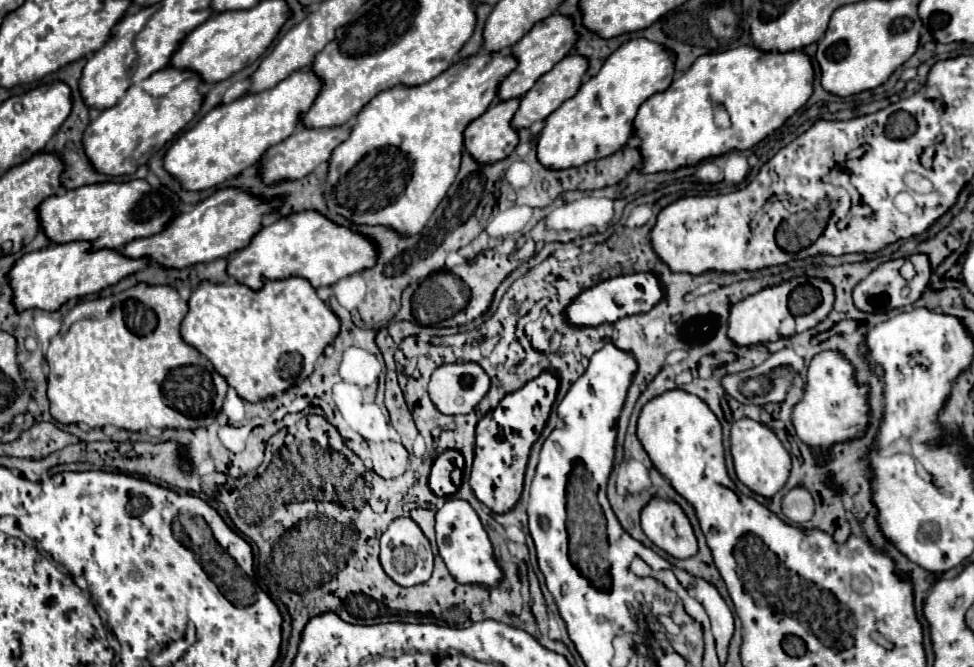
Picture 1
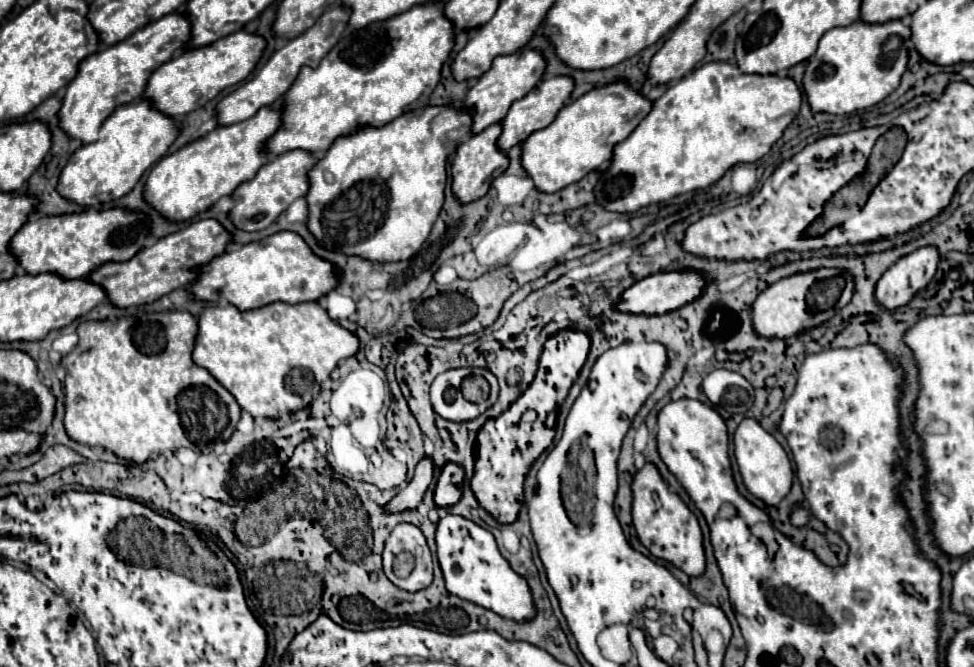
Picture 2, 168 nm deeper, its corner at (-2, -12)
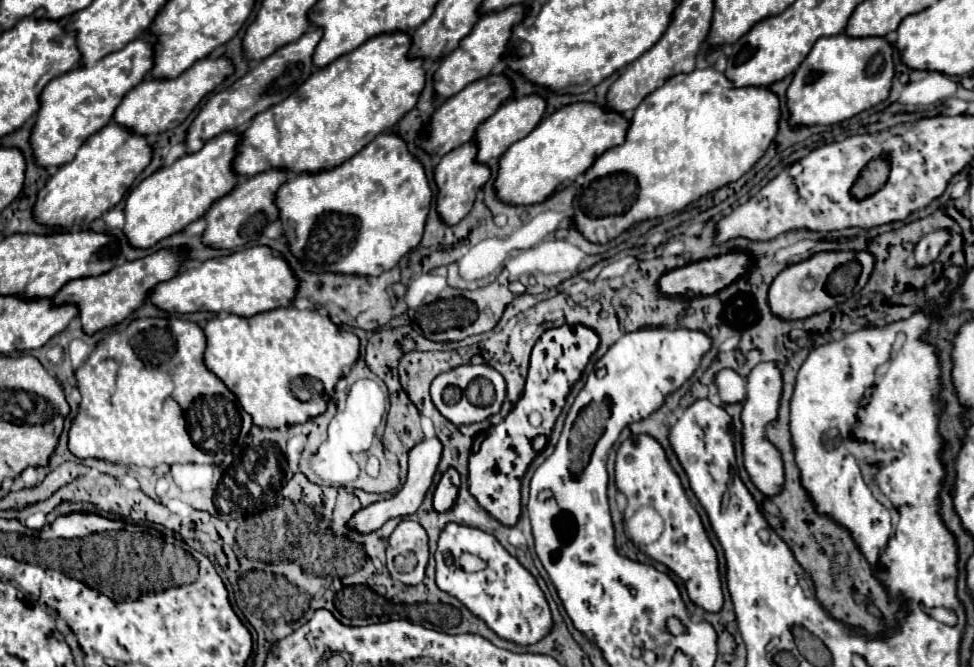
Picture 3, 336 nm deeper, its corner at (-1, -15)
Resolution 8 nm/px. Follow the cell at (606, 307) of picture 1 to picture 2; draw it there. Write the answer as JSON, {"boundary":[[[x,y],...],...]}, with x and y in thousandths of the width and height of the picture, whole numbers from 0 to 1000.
{"boundary":[[[690,406],[690,409],[674,409],[667,415],[661,415],[653,421],[649,430],[645,430],[630,454],[630,463],[637,469],[649,469],[649,472],[682,472],[688,469],[708,451],[713,451],[721,433],[723,418],[715,406]]]}

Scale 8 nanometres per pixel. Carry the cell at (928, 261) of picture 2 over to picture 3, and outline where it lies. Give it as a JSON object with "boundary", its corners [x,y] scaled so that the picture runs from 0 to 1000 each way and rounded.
{"boundary":[[[960,345],[960,348],[954,348],[952,354],[948,354],[939,372],[939,390],[944,399],[950,399],[954,393],[958,393],[966,372],[974,363],[974,345]]]}

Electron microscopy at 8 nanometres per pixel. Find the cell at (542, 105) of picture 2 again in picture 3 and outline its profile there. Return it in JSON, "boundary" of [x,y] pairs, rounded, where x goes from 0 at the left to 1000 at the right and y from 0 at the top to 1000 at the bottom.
{"boundary":[[[537,144],[537,147],[529,147],[518,153],[506,174],[502,174],[502,180],[494,183],[494,192],[490,192],[486,210],[490,216],[490,234],[488,240],[492,246],[502,243],[504,237],[512,237],[527,213],[539,207],[557,177],[560,171],[560,150],[553,144]]]}

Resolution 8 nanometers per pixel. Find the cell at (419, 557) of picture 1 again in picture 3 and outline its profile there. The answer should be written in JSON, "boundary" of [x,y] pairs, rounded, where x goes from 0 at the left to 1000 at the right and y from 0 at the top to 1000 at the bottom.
{"boundary":[[[412,780],[403,795],[397,822],[397,852],[401,864],[414,876],[426,879],[436,864],[440,837],[438,798],[430,783]]]}

